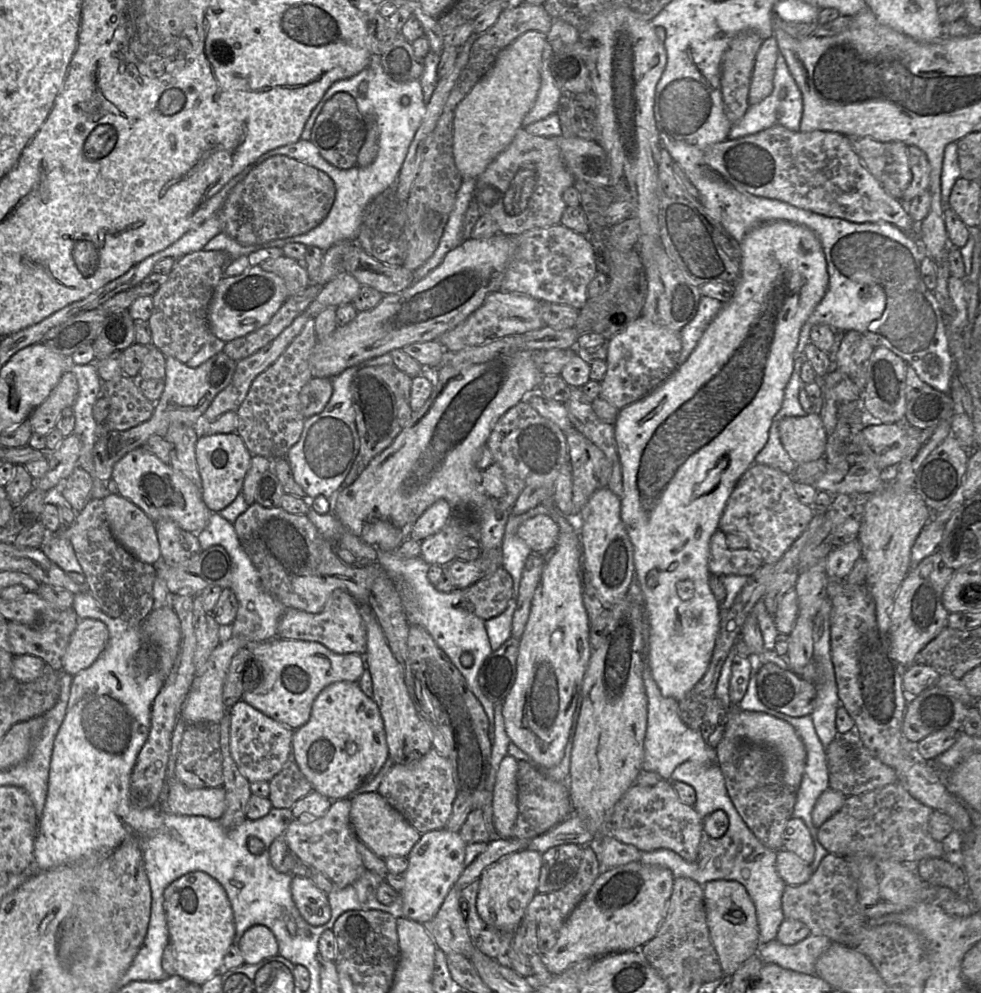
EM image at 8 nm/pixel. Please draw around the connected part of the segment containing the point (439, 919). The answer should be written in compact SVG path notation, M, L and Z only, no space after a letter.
M454 885L436 915L423 925L437 948L445 954L454 952L470 959L476 947L469 935L465 914L461 907L461 889Z

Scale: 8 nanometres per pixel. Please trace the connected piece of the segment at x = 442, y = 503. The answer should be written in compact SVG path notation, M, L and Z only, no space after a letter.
M445 499L437 500L412 524L408 538L423 541L441 530L452 514L453 509Z

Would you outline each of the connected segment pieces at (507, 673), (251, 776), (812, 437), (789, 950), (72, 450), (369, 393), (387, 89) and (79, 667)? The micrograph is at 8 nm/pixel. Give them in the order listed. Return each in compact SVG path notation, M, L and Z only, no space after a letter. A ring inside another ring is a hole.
M510 636L480 668L480 688L493 703L504 701L515 682L519 643L520 638Z
M245 701L230 708L231 754L239 771L248 781L270 782L283 768L292 752L294 730L266 716Z
M818 414L783 418L779 436L784 450L797 465L823 458L827 434Z
M809 934L802 941L789 946L773 939L761 944L758 954L763 963L773 963L784 969L814 975L817 959L830 944L827 937Z
M72 433L65 437L54 451L46 454L48 470L41 478L33 478L32 488L47 492L65 480L78 465L80 449L81 441L77 435Z
M394 364L363 367L355 374L351 390L360 448L342 483L342 488L351 485L371 460L389 447L411 419L413 414L410 407L412 379Z
M371 54L370 64L367 68L351 78L333 83L317 106L324 106L338 92L347 92L353 96L365 122L366 119L374 119L378 126L379 149L372 164L366 167L356 165L350 169L339 169L326 161L310 140L303 139L272 149L254 161L255 165L258 166L270 157L284 155L322 170L333 179L336 196L326 218L309 232L289 237L289 240L295 240L297 243L303 243L306 246L316 246L323 251L340 242L356 242L363 223L366 206L372 198L394 186L397 182L410 144L422 123L426 111L420 80L410 82L394 81L385 73L381 56L375 54ZM362 81L367 81L368 87L365 93L360 94L358 88Z
M80 619L62 658L63 671L74 676L91 666L105 649L108 639L109 631L102 621Z

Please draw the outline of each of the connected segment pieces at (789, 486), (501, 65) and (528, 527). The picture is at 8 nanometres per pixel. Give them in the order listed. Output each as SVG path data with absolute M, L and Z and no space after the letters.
M753 463L740 477L730 494L719 519L718 530L725 535L735 534L743 537L747 542L747 548L758 553L763 563L776 564L807 528L813 516L814 512L811 506L804 505L798 500L791 475L779 469Z
M527 31L499 52L493 66L459 103L454 117L453 153L457 169L463 179L477 179L487 166L512 142L522 122L532 109L541 85L541 66L547 35Z
M544 514L525 520L517 529L517 535L539 555L545 555L555 546L558 534L557 524Z

